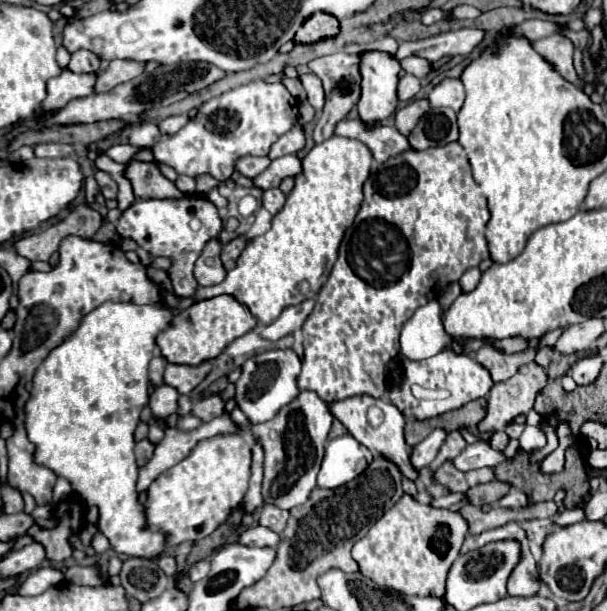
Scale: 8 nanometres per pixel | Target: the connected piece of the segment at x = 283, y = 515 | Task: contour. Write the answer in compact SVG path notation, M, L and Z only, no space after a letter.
M265 504L265 506L261 508L259 524L265 526L265 528L271 528L271 530L277 532L277 534L281 534L281 532L285 530L287 516L289 516L287 510L281 510L281 508L275 508L275 506L271 506L271 504Z

